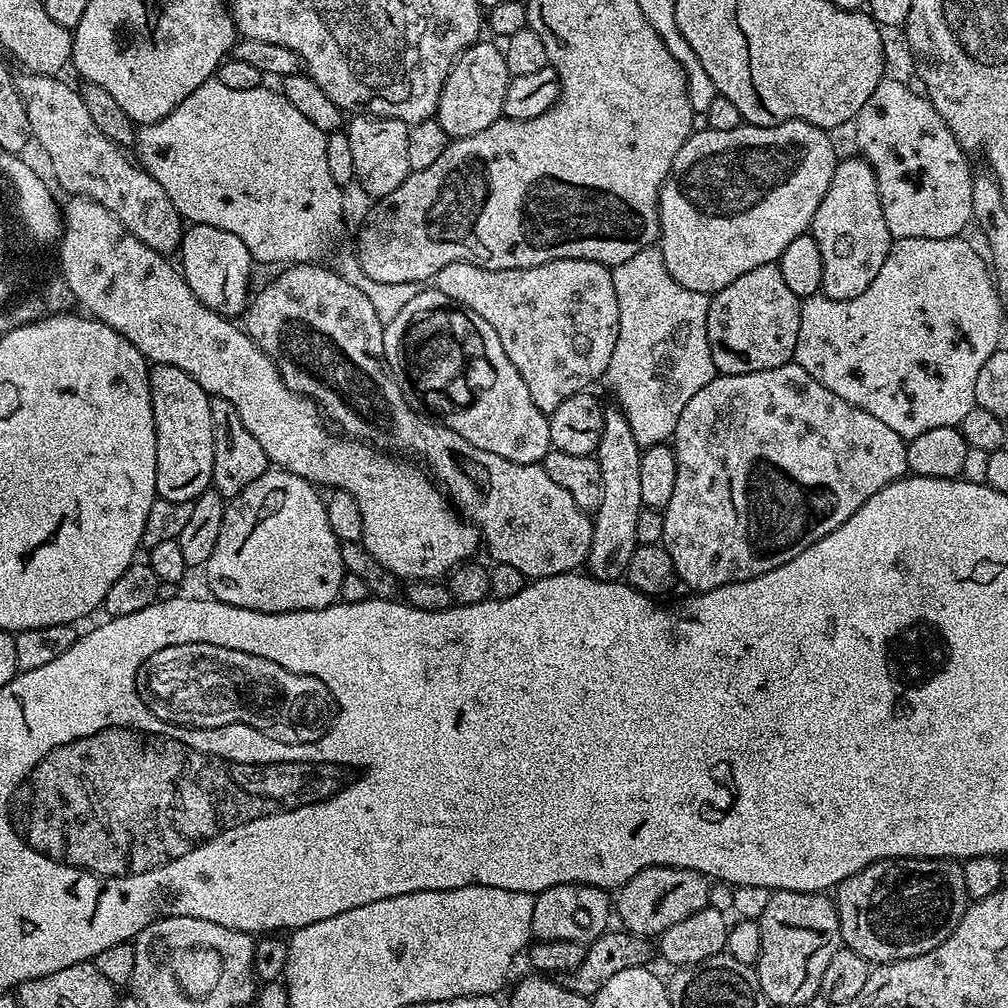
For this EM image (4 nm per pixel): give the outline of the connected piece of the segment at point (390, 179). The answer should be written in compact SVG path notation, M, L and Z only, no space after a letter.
M356 114L347 121L346 131L350 138L350 151L354 157L354 170L358 184L364 187L364 192L371 198L379 198L390 194L390 190L398 190L410 171L407 157L409 125L403 124L389 116L373 116L371 114Z

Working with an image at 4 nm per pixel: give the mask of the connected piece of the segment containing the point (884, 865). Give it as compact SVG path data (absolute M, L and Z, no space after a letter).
M879 860L836 885L834 903L840 919L843 947L866 958L869 965L879 966L918 958L918 954L926 954L934 950L934 946L942 946L942 942L950 938L954 926L958 926L970 901L962 878L962 867L955 860Z

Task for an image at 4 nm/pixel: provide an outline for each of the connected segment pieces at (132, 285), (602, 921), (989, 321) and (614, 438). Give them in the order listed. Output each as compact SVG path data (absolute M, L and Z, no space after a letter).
M72 196L69 201L62 208L63 233L58 241L58 271L69 283L71 290L74 290L79 307L87 315L94 320L101 320L126 337L145 360L152 364L178 366L178 370L190 374L190 378L194 378L194 382L198 382L198 386L202 386L209 397L226 398L226 402L230 402L230 406L238 410L242 426L246 426L246 430L254 434L258 446L266 450L269 461L277 469L298 474L303 480L309 480L317 486L325 484L325 489L352 495L354 502L358 502L358 510L362 510L364 548L370 550L376 561L401 581L440 580L449 575L447 572L451 568L459 569L475 557L472 555L475 554L476 547L479 549L482 544L479 528L449 503L445 493L419 467L411 468L410 465L395 460L400 459L395 455L387 456L386 453L379 452L376 446L359 438L349 438L335 431L328 432L329 425L317 404L286 386L276 363L253 342L239 323L218 315L198 302L198 298L184 281L181 269L173 261L172 265L165 253L156 252L146 246L146 242L134 238L134 234L130 234L130 230L126 230L126 226L122 226L118 218L110 214L110 210L106 210L106 206L85 196Z
M563 884L537 892L535 897L532 935L537 941L565 940L587 946L609 931L608 919L614 916L614 900L603 888L589 884Z
M960 236L950 238L902 238L893 239L892 249L886 254L886 262L882 262L882 270L878 270L878 278L858 294L858 298L849 300L830 300L823 294L803 297L800 305L800 325L798 326L798 342L796 343L796 355L794 362L810 374L826 390L838 394L846 402L866 410L866 414L874 414L894 430L894 434L904 437L905 441L914 439L918 434L926 430L936 430L938 426L957 427L970 414L970 410L976 407L974 398L974 382L978 378L978 370L982 370L986 358L998 350L996 344L1000 340L1000 295L996 293L996 282L992 275L989 261L984 260L964 241Z
M605 407L602 438L594 453L602 470L604 493L599 508L594 512L592 545L586 561L587 571L597 580L620 580L627 573L630 558L638 547L635 531L642 509L642 493L638 483L641 451L619 407Z

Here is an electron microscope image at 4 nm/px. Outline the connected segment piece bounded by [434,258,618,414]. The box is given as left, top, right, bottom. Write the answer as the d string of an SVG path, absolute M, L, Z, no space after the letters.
M562 258L533 268L490 270L466 262L442 266L434 278L437 292L446 294L455 304L468 308L478 318L486 318L506 350L506 358L514 362L514 370L522 374L534 406L551 414L574 394L593 387L596 379L603 377L610 366L610 354L618 342L618 294L614 294L612 268L607 264L590 262L582 258Z

